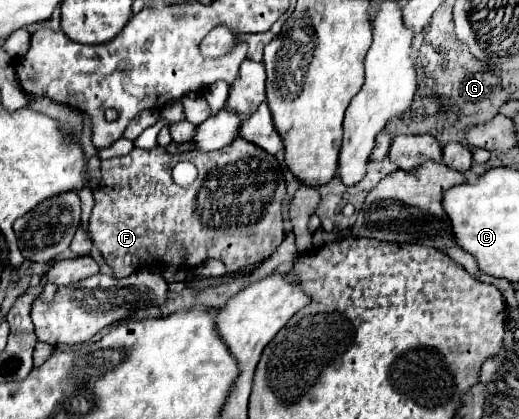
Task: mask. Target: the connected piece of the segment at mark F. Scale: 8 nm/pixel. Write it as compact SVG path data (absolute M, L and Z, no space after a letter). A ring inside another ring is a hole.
M242 137L218 151L194 149L182 155L172 155L162 147L150 151L136 147L124 157L102 161L102 181L94 195L88 231L106 263L112 267L114 277L126 277L146 265L158 267L172 263L178 267L196 267L206 259L220 259L226 271L234 273L248 265L258 265L284 241L284 199L286 179L278 159ZM184 159L198 167L198 179L190 187L178 187L172 181L172 167Z

